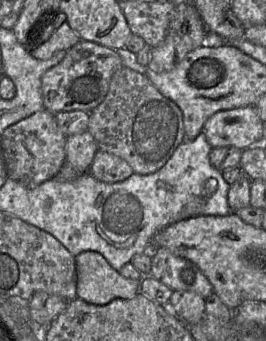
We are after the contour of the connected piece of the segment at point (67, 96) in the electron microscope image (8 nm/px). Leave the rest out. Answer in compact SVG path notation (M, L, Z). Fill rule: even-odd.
M80 40L57 65L43 74L41 89L44 108L53 114L75 110L91 112L104 100L112 76L122 67L122 59L116 50Z

